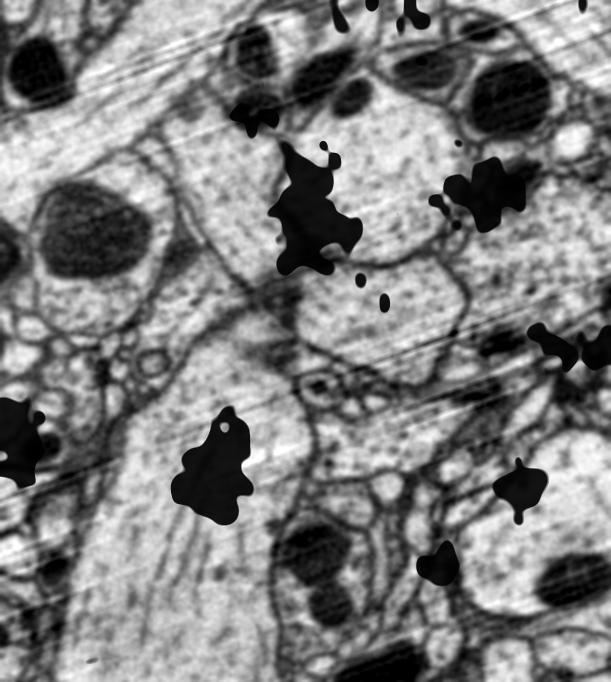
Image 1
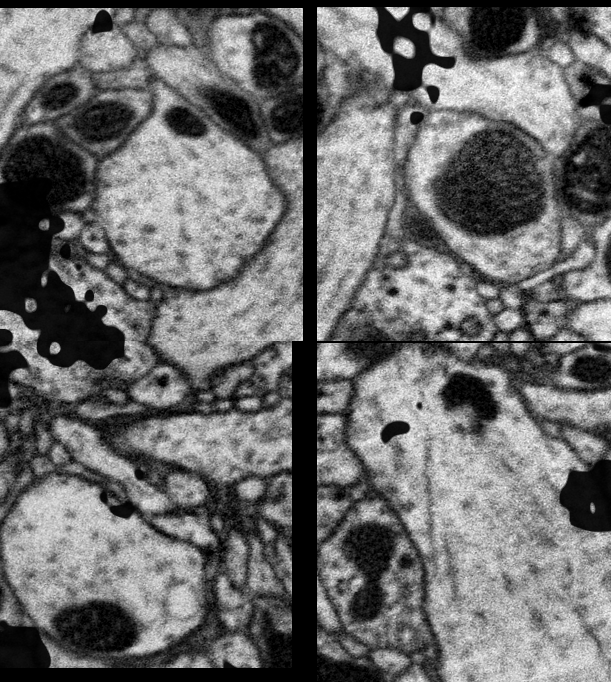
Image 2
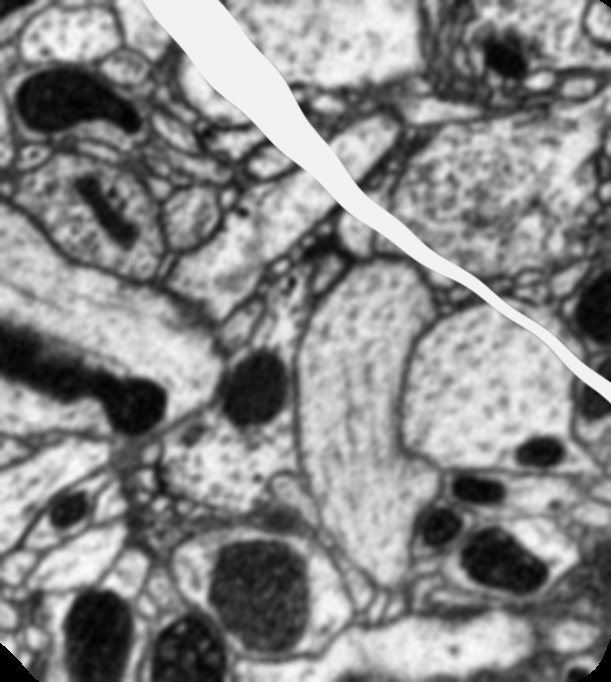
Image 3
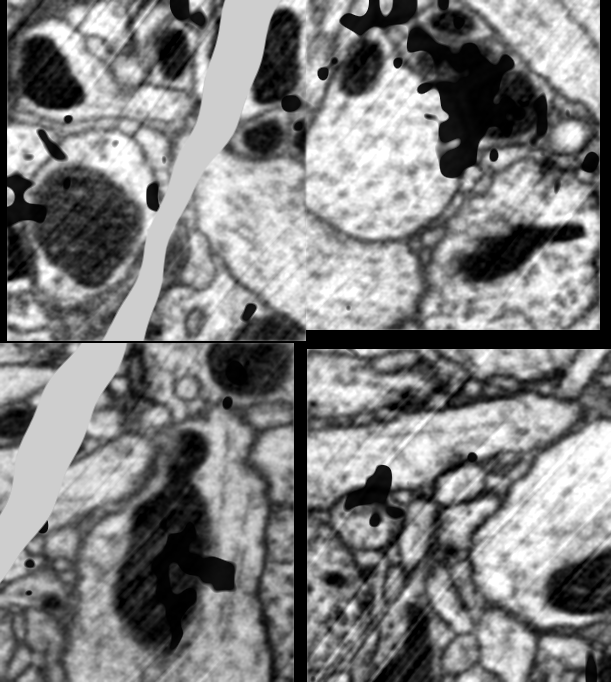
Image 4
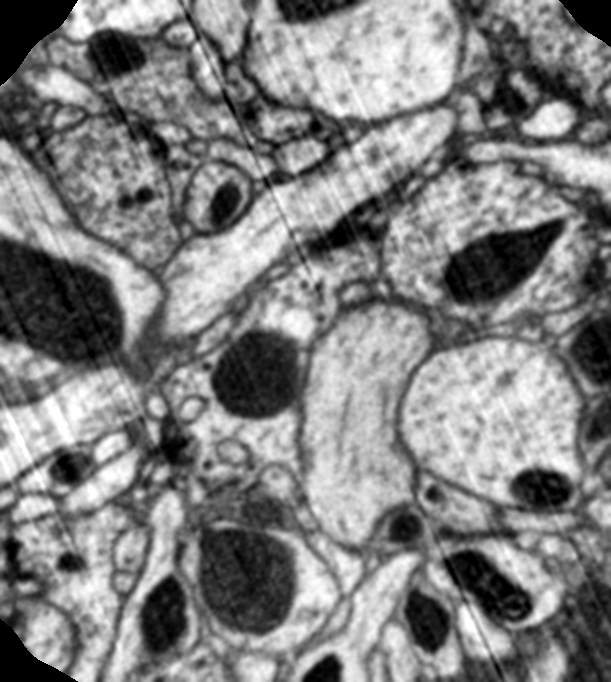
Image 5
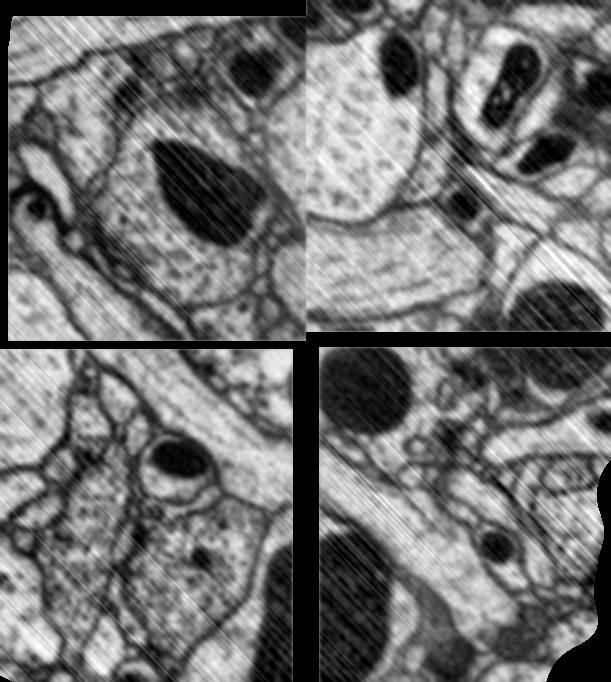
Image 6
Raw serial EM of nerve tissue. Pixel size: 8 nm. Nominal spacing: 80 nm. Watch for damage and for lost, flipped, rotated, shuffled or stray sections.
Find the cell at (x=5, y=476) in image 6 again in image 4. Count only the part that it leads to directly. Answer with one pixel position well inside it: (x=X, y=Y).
(x=505, y=648)

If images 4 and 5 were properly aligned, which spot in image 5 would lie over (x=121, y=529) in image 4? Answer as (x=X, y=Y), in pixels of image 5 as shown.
(x=46, y=361)

